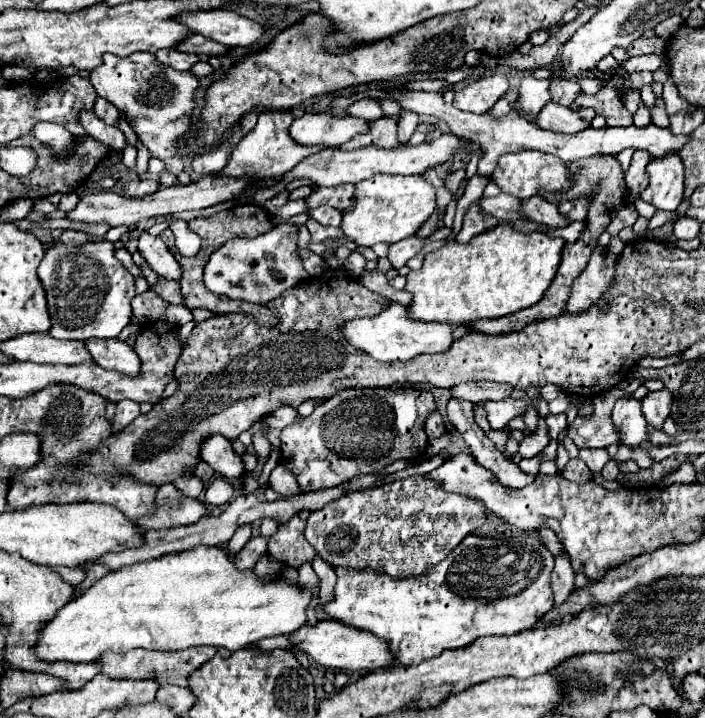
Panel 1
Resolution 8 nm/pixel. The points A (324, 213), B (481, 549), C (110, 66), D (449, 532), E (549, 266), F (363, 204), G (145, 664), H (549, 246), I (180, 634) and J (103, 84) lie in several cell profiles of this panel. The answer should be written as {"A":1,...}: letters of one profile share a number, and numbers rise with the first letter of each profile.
{"A":1,"B":2,"C":3,"D":4,"E":5,"F":6,"G":7,"H":5,"I":8,"J":3}

